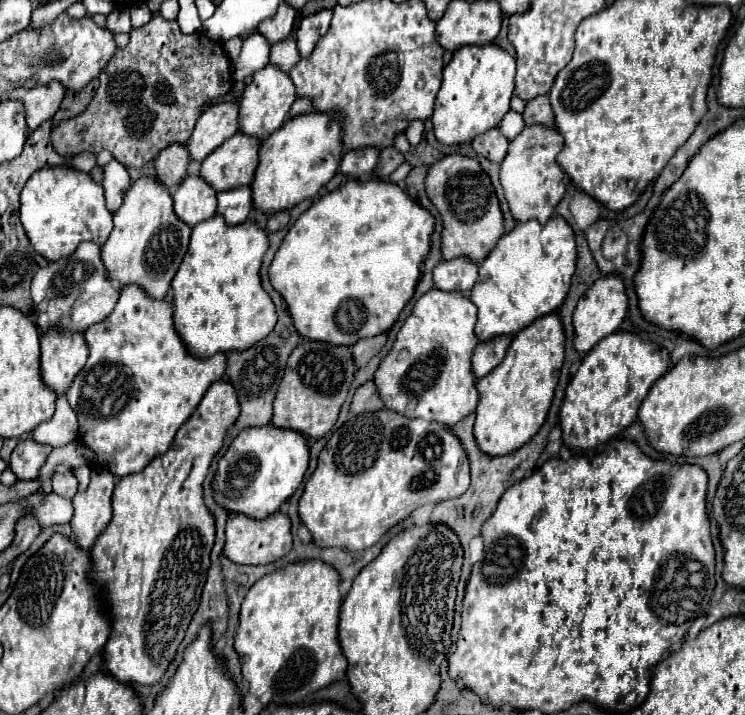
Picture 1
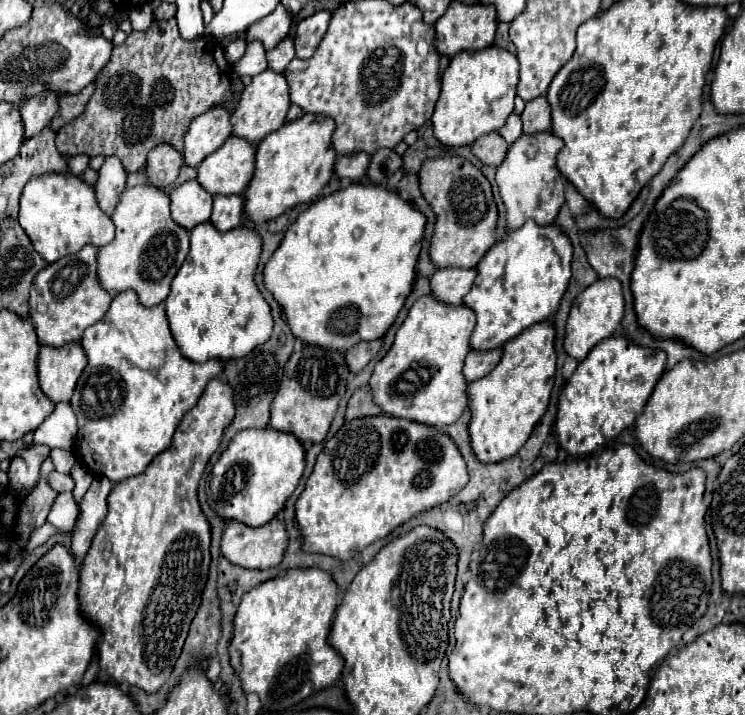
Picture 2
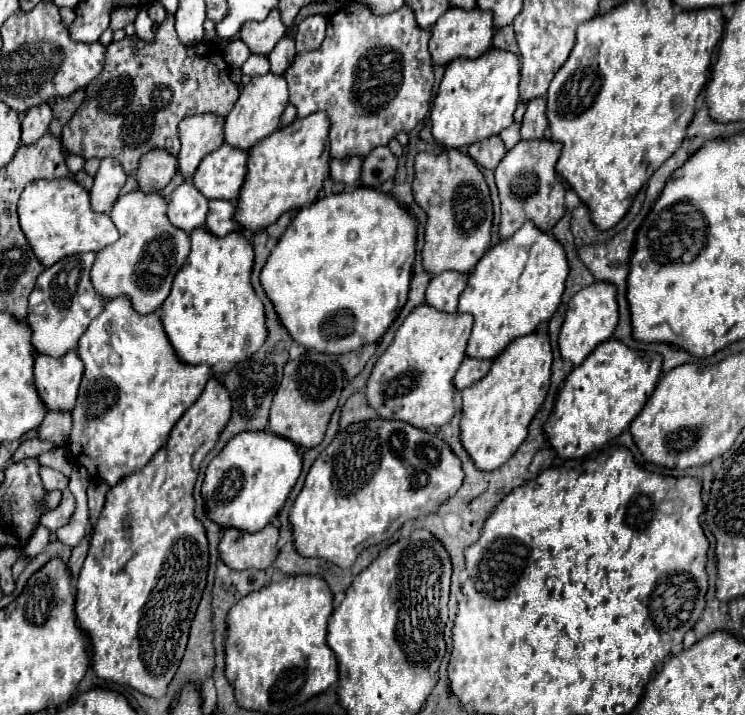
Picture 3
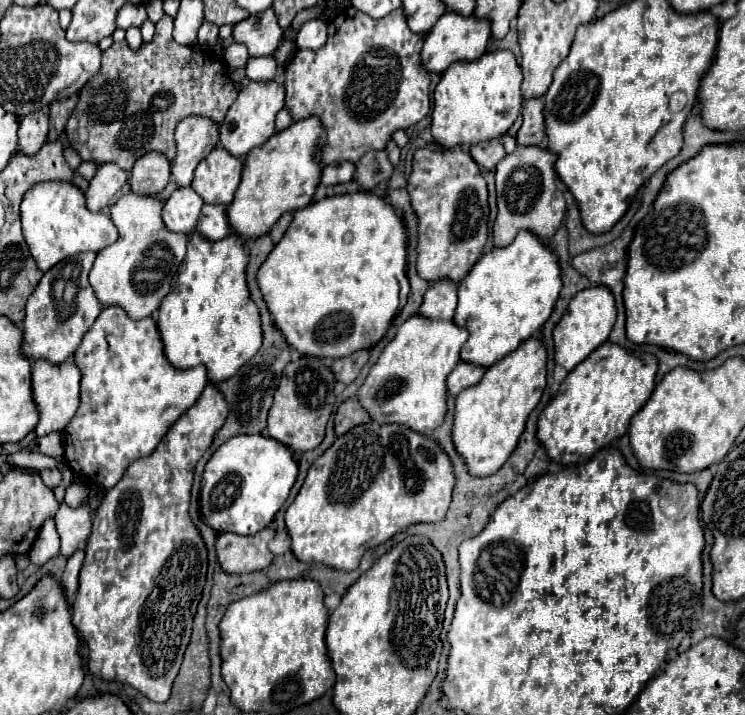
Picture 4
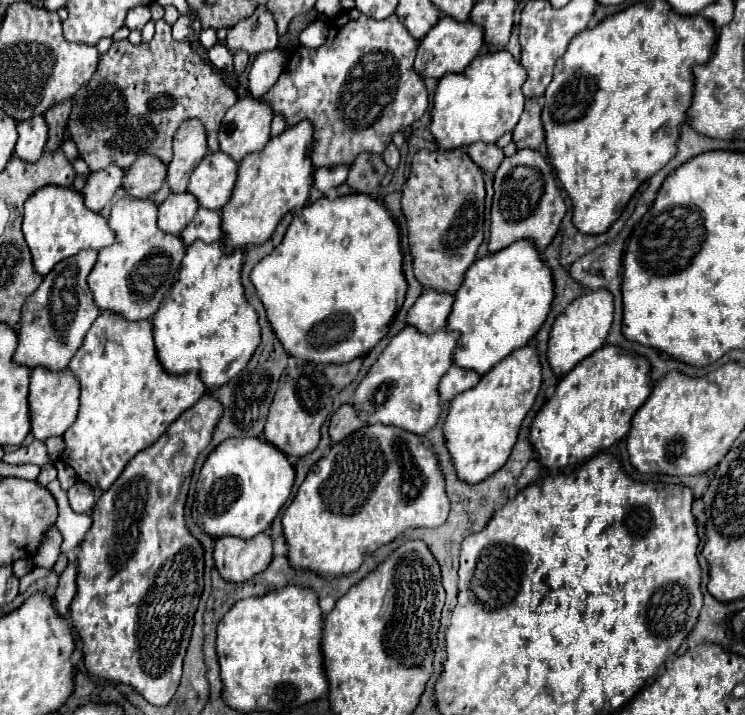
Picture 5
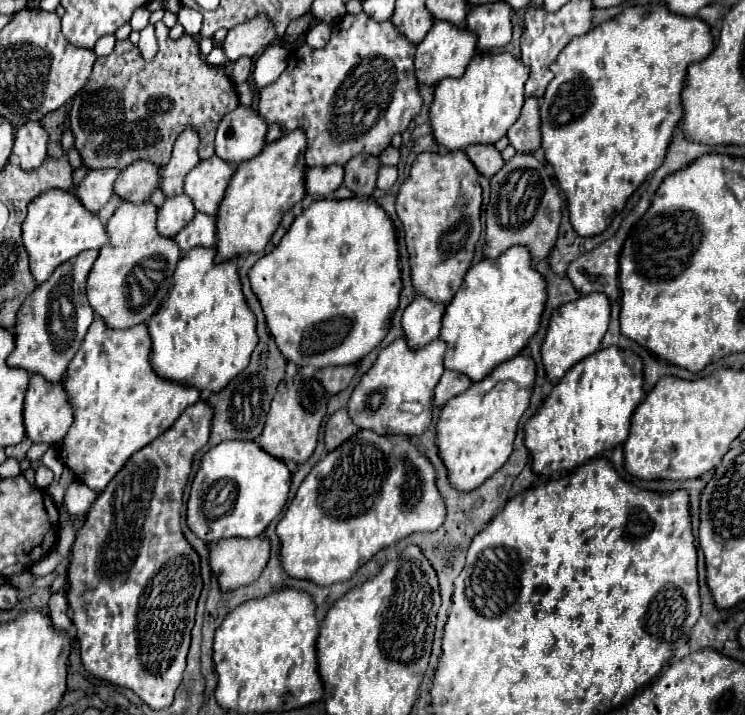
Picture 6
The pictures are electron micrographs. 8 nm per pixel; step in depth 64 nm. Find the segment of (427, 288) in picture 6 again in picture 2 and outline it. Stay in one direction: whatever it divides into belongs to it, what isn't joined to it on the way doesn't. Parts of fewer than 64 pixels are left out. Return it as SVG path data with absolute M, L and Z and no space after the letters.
M444 156L426 160L420 168L420 188L438 216L430 256L438 268L458 266L476 268L482 256L496 242L498 210L486 176L462 156Z

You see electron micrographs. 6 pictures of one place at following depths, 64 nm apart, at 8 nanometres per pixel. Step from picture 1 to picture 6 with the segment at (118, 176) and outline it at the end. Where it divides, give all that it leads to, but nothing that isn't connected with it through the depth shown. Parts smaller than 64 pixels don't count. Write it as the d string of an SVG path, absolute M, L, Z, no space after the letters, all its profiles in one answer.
M106 168L106 170L90 170L86 178L80 182L76 196L78 200L86 206L90 212L98 212L104 208L104 204L112 198L114 194L114 184L118 178L120 170L116 168Z

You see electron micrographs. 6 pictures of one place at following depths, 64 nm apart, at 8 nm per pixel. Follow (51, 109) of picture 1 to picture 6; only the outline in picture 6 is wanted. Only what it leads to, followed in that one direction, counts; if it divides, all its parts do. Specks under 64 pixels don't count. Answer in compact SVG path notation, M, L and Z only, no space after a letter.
M30 122L28 126L20 126L16 130L14 154L18 156L20 166L24 170L34 170L44 162L46 142L48 142L48 132L44 130L42 122Z

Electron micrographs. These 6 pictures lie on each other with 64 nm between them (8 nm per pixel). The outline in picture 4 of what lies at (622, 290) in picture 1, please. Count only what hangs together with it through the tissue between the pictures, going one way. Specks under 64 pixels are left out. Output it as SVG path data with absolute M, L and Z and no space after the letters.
M590 286L578 292L570 304L558 326L554 328L554 346L556 346L556 364L566 370L574 370L592 350L608 340L612 326L616 322L616 304L608 286Z

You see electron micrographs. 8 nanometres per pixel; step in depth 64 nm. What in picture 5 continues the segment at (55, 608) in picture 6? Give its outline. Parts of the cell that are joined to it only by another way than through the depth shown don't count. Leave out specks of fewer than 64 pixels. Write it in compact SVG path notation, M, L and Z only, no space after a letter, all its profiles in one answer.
M68 562L68 566L64 568L64 572L60 576L60 584L58 584L58 590L54 594L54 600L56 600L58 612L62 616L68 616L70 602L72 602L72 598L76 594L76 574L78 574L78 564Z

